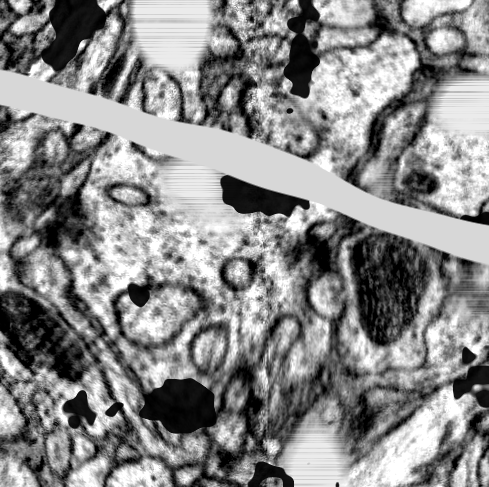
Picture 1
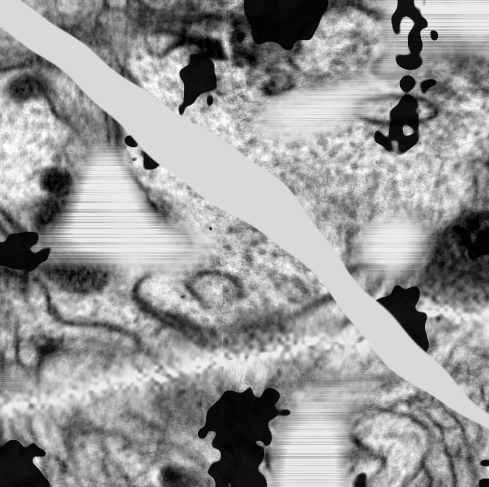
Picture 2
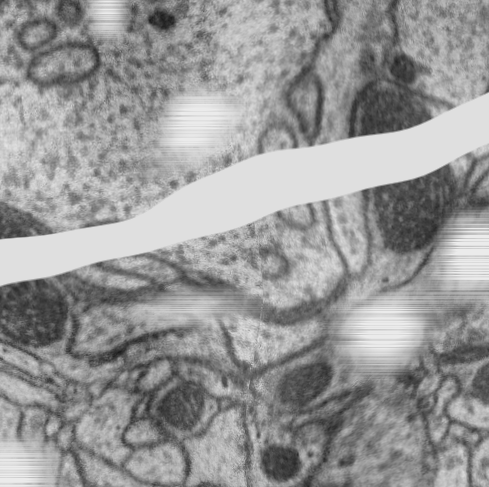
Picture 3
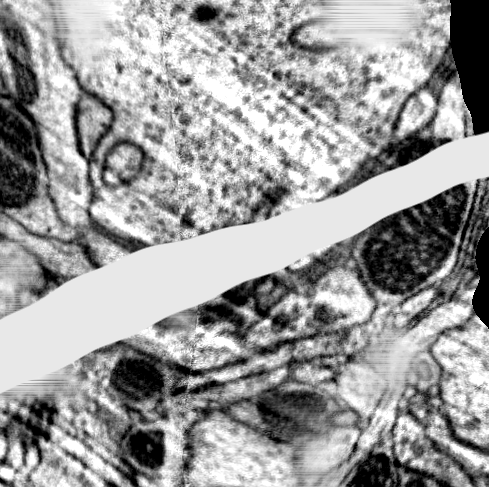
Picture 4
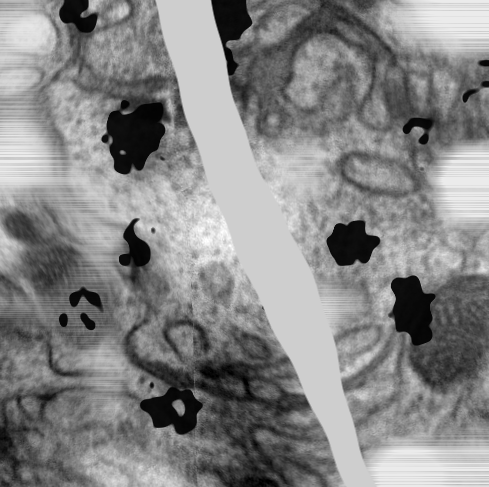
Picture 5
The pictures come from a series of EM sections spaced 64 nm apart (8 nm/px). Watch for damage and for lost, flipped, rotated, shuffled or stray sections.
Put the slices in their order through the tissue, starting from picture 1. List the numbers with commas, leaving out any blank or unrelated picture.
1, 5, 2, 3, 4

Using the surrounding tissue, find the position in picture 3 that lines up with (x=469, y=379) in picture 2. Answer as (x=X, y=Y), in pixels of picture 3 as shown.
(x=37, y=390)

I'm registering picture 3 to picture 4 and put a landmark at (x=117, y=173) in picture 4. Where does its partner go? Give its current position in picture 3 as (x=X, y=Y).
(x=306, y=222)

